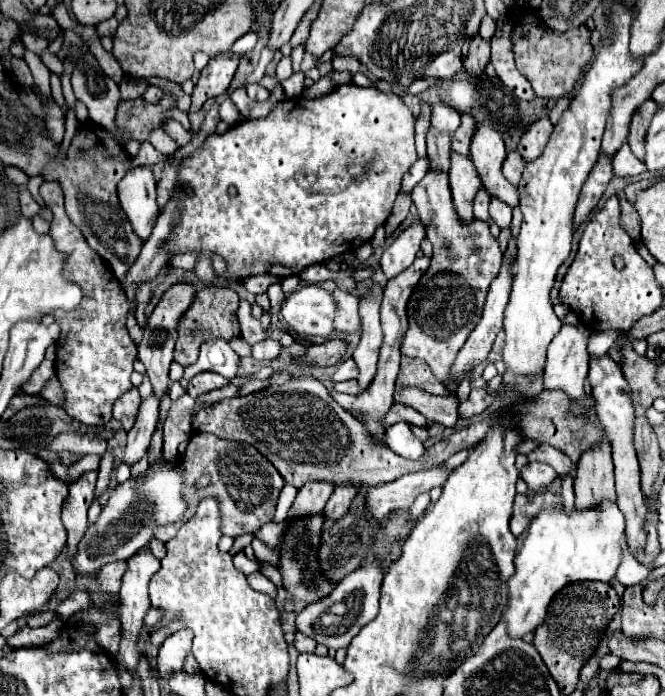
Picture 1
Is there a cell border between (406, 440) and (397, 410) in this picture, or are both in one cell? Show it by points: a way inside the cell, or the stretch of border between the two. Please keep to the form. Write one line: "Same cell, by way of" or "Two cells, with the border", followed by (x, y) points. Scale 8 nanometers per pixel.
Two cells, with the border (385, 430), (388, 430), (392, 425), (395, 425), (399, 422), (406, 422), (410, 424)

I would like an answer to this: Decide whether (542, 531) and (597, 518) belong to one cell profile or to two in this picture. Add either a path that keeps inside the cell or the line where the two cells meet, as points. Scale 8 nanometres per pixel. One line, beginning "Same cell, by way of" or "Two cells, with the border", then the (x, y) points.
Same cell, by way of (569, 538)

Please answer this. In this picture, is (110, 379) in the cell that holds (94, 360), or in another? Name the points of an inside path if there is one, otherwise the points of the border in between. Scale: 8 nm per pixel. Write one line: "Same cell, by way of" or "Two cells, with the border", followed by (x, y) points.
Same cell, by way of (110, 376)

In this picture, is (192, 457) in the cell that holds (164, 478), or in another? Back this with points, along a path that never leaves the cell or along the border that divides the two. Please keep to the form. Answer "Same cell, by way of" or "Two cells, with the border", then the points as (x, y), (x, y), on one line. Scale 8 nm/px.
Two cells, with the border (154, 536), (154, 531), (160, 525), (182, 520), (183, 514), (187, 511), (187, 503), (183, 498), (183, 474), (176, 463)

